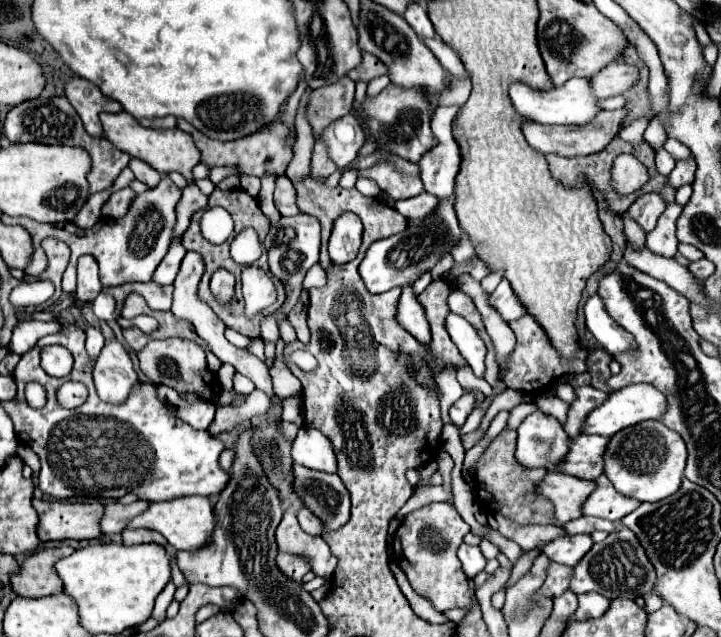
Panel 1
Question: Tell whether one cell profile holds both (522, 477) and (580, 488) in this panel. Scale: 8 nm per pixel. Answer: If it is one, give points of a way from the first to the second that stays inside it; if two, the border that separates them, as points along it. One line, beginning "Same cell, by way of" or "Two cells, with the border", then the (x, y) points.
Two cells, with the border (548, 471), (543, 480), (541, 480), (541, 483), (536, 485), (536, 493), (552, 504), (555, 524)

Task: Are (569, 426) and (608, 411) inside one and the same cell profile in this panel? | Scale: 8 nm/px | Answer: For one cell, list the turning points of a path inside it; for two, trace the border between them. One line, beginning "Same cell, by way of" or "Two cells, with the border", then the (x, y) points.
Two cells, with the border (582, 433), (581, 428), (589, 412), (603, 404), (608, 395)

